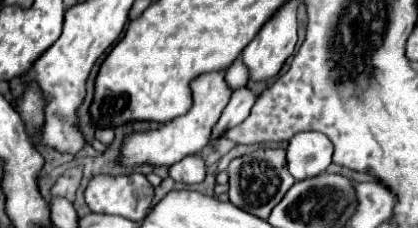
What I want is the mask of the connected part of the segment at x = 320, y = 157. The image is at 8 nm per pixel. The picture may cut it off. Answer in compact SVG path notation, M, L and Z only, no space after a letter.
M295 134L287 146L287 168L297 182L319 176L331 164L331 152L333 148L323 134Z

